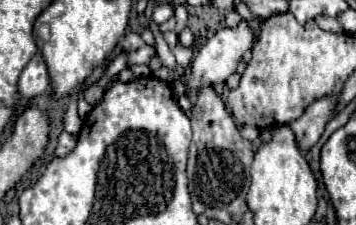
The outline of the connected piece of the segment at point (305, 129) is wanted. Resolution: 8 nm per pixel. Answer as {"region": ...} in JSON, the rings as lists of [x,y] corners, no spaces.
{"region":[[[323,97],[317,99],[313,105],[309,105],[299,119],[287,123],[287,127],[293,131],[297,139],[297,147],[301,149],[301,153],[307,153],[319,141],[327,121],[333,117],[333,109],[335,109],[335,99]]]}

